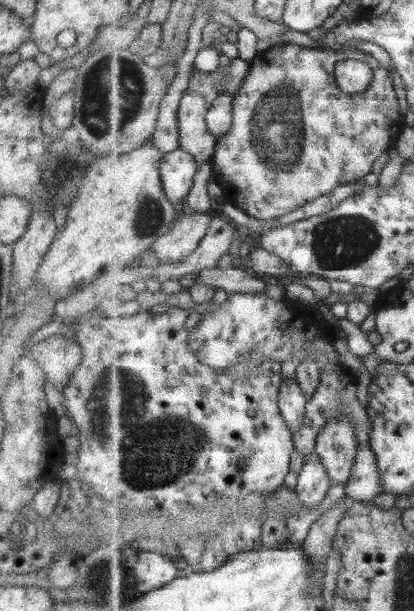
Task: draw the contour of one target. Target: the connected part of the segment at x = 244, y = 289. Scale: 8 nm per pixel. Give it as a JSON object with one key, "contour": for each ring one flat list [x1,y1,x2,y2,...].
{"contour":[[217,268,203,270,196,275,194,282,206,283,216,290,224,290,228,295,236,293,264,294,266,292,266,287,256,283,253,275,239,268,229,268,224,271]]}

